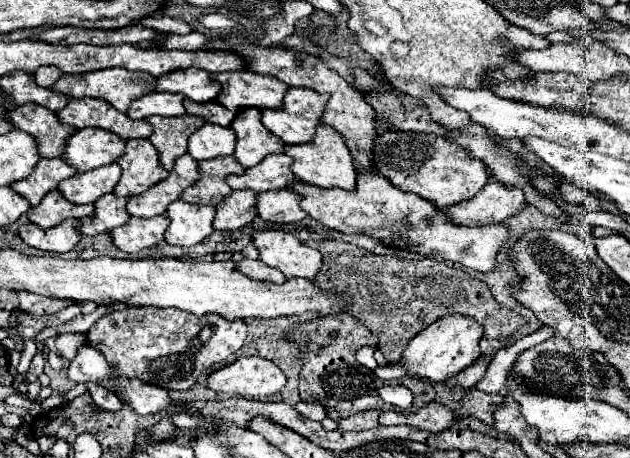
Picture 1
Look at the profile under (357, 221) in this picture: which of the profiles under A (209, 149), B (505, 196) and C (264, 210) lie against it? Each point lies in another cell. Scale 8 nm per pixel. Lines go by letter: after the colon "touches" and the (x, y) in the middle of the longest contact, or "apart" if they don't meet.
A: apart
B: touches (465, 225)
C: touches (300, 201)

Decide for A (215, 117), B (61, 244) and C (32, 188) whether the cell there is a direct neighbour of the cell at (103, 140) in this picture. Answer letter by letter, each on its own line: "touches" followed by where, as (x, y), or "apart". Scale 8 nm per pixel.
A: apart
B: apart
C: touches (68, 164)

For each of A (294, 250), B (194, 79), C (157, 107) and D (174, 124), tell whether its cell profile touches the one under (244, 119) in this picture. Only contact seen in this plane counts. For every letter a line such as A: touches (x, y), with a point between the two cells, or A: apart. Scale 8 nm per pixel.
A: apart
B: apart
C: apart
D: apart

